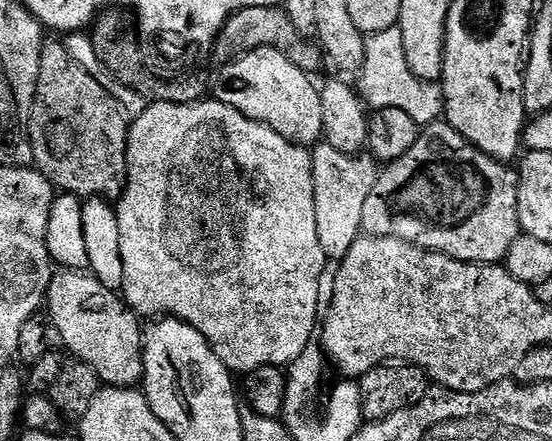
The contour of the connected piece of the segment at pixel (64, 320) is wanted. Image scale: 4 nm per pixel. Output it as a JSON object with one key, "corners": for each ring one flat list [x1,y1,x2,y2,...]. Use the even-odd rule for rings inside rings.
{"corners":[[60,269,53,272,52,282,46,298,47,320,58,328,62,335,63,348,72,352,77,361,94,367,105,386,118,389,136,387,144,380,144,329,141,318,129,309,123,296,115,290,108,289,91,272,82,269]]}

